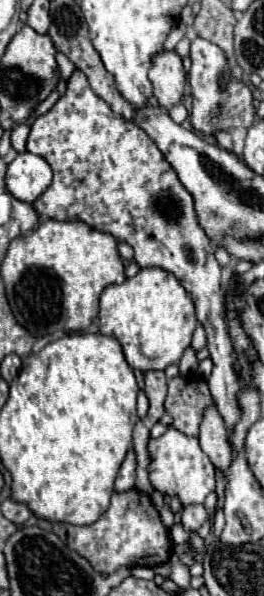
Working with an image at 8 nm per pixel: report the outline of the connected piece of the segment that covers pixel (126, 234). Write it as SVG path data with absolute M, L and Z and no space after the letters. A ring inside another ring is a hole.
M78 69L70 75L66 93L54 107L34 119L26 149L44 157L54 171L52 185L32 203L42 219L82 219L92 229L110 233L116 241L128 243L134 249L134 261L142 269L160 267L172 273L192 297L196 317L206 329L208 349L214 361L208 387L230 439L230 429L234 429L238 417L242 417L238 393L246 381L242 381L234 369L238 357L234 357L234 345L226 331L226 321L222 319L222 271L214 257L214 247L196 221L192 195L178 181L170 163L154 141L146 137L142 127L116 117L106 101L94 95L86 75Z

